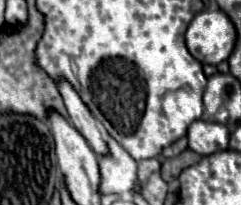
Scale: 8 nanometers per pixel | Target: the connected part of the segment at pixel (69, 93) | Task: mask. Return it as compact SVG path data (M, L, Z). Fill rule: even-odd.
M66 79L56 81L56 87L58 87L58 91L60 91L62 99L64 99L70 123L84 135L84 139L90 143L90 147L98 155L104 155L104 139L102 139L102 135L100 135L100 131L96 127L98 125L96 117L90 113L90 109L84 105L84 101L76 93L76 89Z

